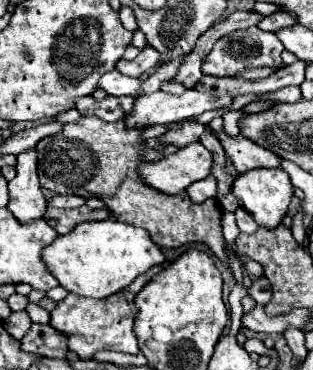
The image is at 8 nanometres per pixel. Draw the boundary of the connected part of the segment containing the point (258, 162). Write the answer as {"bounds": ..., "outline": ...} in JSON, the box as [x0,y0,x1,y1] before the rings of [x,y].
{"bounds":[220,134,282,172],"outline":[[[222,134],[220,144],[226,150],[226,154],[230,156],[230,160],[234,162],[234,168],[238,172],[248,172],[254,168],[280,168],[280,164],[282,164],[280,156],[256,146],[252,140],[244,138],[242,134],[238,134],[236,138]]]}

